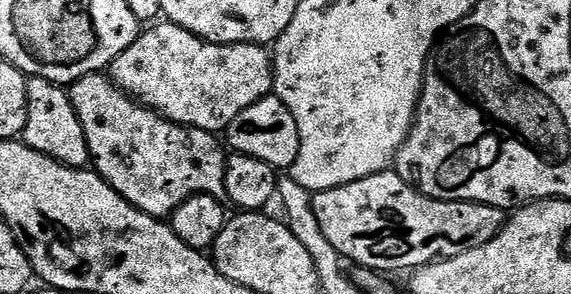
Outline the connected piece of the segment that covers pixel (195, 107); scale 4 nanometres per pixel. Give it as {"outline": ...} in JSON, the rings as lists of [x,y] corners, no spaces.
{"outline":[[[167,21],[149,27],[152,27],[149,31],[148,28],[141,30],[134,45],[114,60],[110,78],[131,99],[156,111],[163,119],[180,123],[183,127],[220,133],[231,125],[242,109],[265,99],[273,90],[272,57],[267,46],[258,43],[207,43],[205,39]]]}

